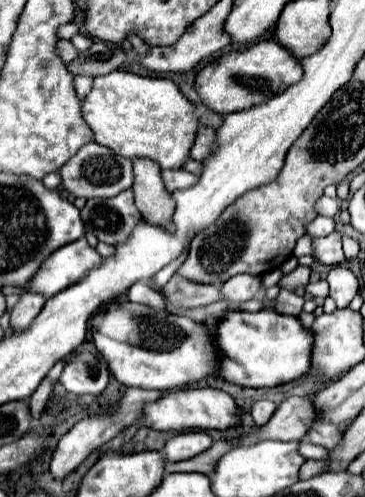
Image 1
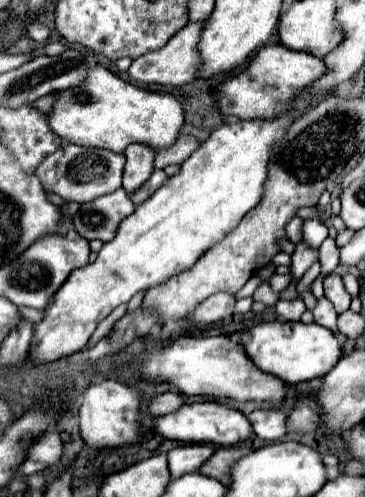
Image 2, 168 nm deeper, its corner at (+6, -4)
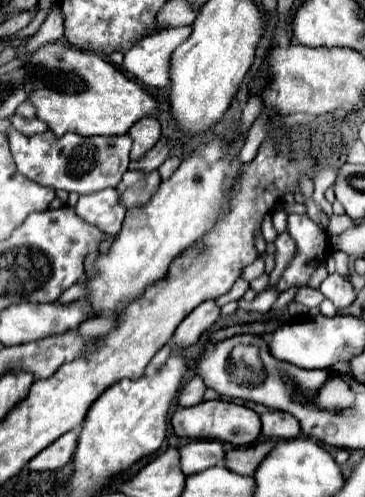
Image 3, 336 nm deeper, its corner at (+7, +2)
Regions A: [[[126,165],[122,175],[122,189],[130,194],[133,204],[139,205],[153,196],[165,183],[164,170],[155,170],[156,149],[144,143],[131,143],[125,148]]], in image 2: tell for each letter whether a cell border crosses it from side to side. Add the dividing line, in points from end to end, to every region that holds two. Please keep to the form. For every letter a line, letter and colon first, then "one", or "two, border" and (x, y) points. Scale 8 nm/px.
A: two, border (154, 169), (143, 184), (129, 193)

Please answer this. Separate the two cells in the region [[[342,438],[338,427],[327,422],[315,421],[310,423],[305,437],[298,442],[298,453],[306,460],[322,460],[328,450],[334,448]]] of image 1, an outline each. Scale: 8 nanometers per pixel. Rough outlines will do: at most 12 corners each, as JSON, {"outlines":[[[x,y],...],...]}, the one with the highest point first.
{"outlines":[[[310,423],[304,439],[331,450],[342,438],[338,427]],[[298,442],[298,453],[306,460],[326,458],[328,449],[307,442]]]}

